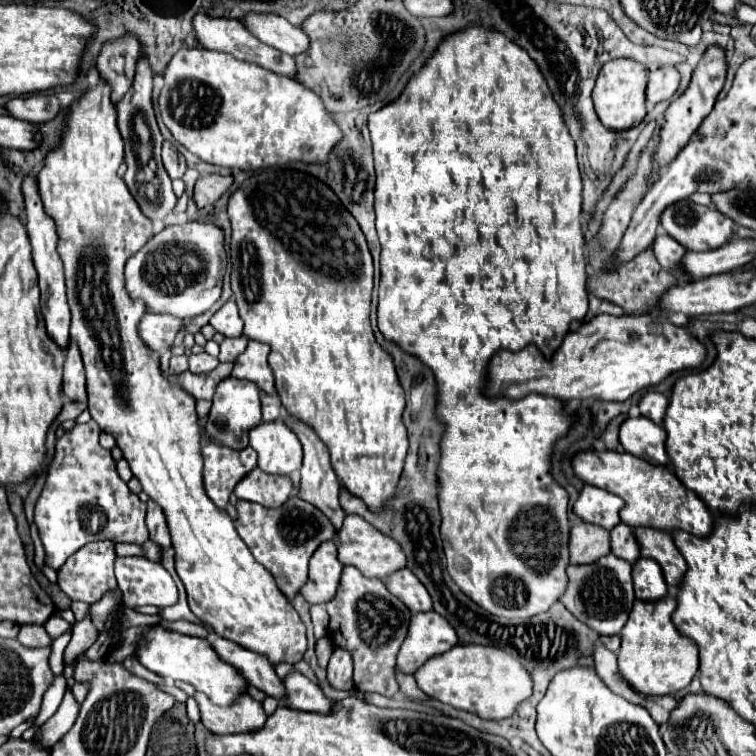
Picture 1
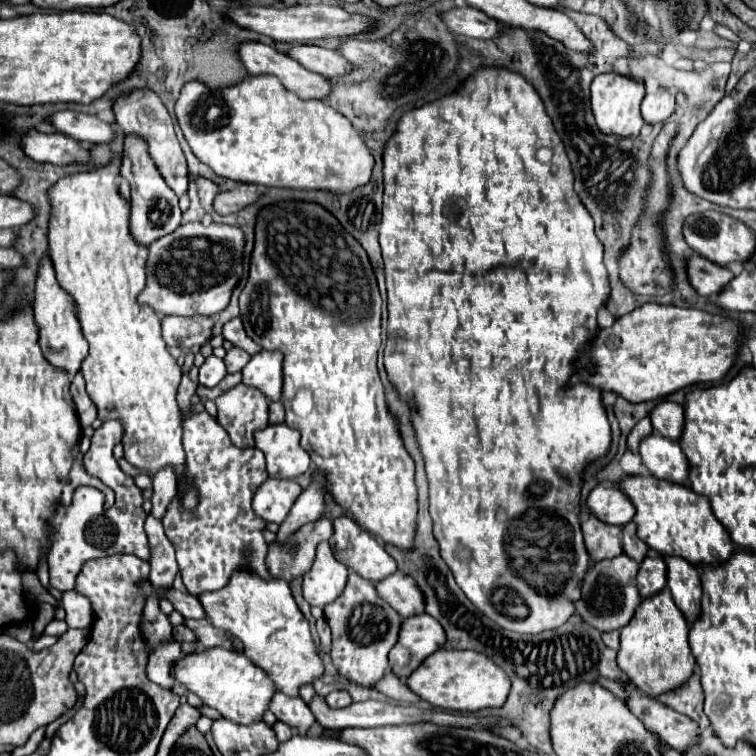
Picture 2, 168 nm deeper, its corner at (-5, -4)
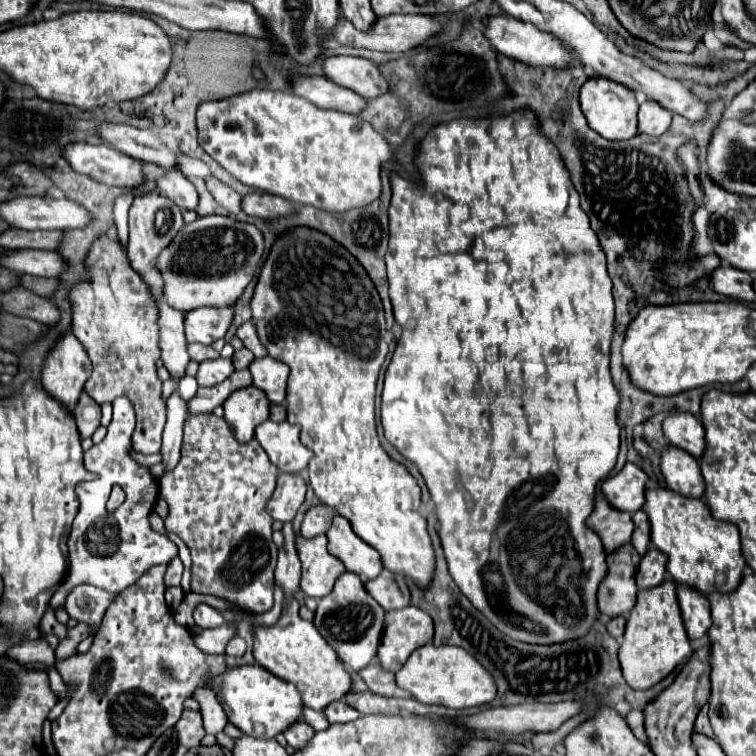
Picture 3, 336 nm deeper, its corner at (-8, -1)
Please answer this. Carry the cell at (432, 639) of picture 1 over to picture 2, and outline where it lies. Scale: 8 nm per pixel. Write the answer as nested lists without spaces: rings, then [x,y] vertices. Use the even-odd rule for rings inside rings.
[[[427,613],[413,615],[401,621],[399,639],[389,651],[389,665],[397,677],[409,677],[421,659],[429,657],[433,651],[445,645],[445,631]]]

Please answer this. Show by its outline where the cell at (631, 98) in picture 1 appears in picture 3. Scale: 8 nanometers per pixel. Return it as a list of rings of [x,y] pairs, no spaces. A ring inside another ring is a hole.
[[[602,76],[590,78],[580,88],[580,106],[590,128],[608,140],[630,140],[638,134],[636,132],[636,112],[638,112],[636,94],[624,88],[624,84],[616,84]]]

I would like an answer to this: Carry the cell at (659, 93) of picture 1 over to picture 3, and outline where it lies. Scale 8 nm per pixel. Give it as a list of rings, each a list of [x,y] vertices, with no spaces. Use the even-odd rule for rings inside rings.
[[[644,100],[638,112],[638,130],[640,134],[662,136],[672,124],[672,112],[668,108],[660,108],[660,104],[652,104],[652,100]]]

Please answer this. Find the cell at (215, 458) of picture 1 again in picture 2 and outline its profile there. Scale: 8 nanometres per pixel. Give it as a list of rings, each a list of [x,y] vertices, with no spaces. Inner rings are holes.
[[[183,375],[181,383],[179,383],[179,391],[177,391],[177,403],[179,403],[179,409],[183,413],[185,473],[183,473],[183,481],[177,485],[177,495],[167,505],[167,511],[165,511],[163,519],[161,519],[161,523],[165,527],[165,535],[169,537],[169,541],[173,543],[173,547],[177,551],[177,563],[179,563],[179,569],[181,569],[183,583],[185,583],[185,587],[187,587],[187,591],[191,595],[201,595],[205,591],[217,591],[217,589],[223,589],[229,583],[231,575],[237,569],[251,571],[251,573],[259,575],[261,579],[271,581],[275,577],[269,575],[267,565],[265,565],[267,541],[263,537],[263,529],[265,529],[267,523],[265,523],[265,519],[257,517],[253,507],[251,507],[255,491],[269,477],[267,471],[265,471],[265,457],[261,455],[261,451],[257,447],[253,447],[253,449],[235,447],[231,443],[227,431],[207,411],[193,413],[191,397],[195,395],[195,389],[197,389],[197,383],[193,383],[187,375]],[[189,487],[197,487],[197,495],[199,495],[199,503],[197,503],[197,507],[193,511],[185,509],[181,505],[181,495]]]

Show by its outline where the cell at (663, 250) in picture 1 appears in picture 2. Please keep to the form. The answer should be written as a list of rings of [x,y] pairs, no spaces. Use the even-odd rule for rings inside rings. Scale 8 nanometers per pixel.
[[[689,257],[687,259],[687,273],[689,273],[689,281],[695,287],[695,291],[705,297],[717,295],[733,279],[731,269],[721,267],[705,257]]]

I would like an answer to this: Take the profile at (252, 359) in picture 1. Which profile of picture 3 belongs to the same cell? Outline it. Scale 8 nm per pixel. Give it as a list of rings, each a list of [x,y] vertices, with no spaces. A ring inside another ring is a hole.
[[[272,356],[256,358],[250,364],[250,372],[254,378],[254,386],[264,390],[268,400],[274,404],[282,404],[286,398],[286,380],[290,374],[290,368],[284,362],[274,360]]]

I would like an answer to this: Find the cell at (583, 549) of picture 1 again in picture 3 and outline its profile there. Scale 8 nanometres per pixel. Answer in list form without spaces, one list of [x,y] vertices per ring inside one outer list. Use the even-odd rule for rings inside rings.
[[[604,498],[596,500],[596,506],[592,514],[586,520],[586,526],[590,530],[596,530],[600,536],[604,550],[612,554],[616,548],[624,546],[630,542],[634,524],[632,524],[632,514],[628,512],[618,512],[614,510]]]

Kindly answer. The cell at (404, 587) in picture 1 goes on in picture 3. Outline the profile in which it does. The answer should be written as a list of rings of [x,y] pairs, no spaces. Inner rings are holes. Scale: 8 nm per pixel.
[[[382,570],[378,578],[366,582],[366,590],[384,610],[400,610],[410,606],[408,594],[404,594],[396,582],[396,574]]]

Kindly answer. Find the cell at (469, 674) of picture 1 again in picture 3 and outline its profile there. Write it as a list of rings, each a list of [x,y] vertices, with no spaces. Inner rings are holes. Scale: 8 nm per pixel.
[[[426,644],[414,650],[400,672],[396,672],[396,684],[422,704],[440,704],[454,710],[482,706],[492,702],[496,696],[496,682],[492,680],[492,676],[484,672],[484,666],[480,662],[476,664],[476,658],[468,656],[464,648],[456,646]]]

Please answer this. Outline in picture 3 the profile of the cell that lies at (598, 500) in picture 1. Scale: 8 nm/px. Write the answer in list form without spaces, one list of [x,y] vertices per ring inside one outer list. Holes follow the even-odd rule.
[[[626,464],[616,476],[602,482],[602,492],[612,508],[620,512],[638,512],[644,506],[644,484],[648,476],[634,464]]]

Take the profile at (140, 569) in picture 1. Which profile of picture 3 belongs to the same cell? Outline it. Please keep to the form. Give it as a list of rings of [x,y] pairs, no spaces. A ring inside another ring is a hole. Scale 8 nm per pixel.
[[[198,604],[196,606],[194,620],[196,620],[196,624],[200,628],[216,628],[216,626],[224,624],[224,616],[216,608],[212,608],[208,604]]]

